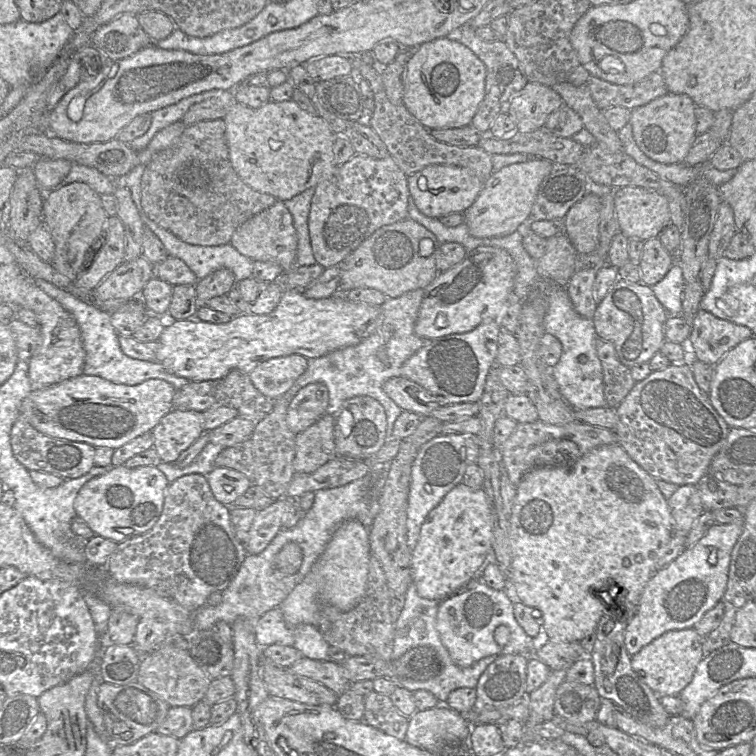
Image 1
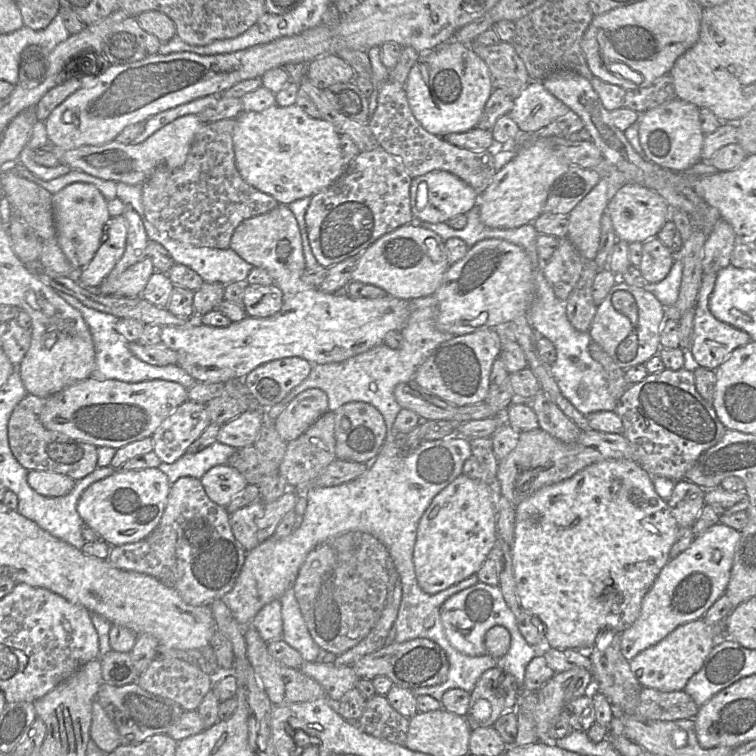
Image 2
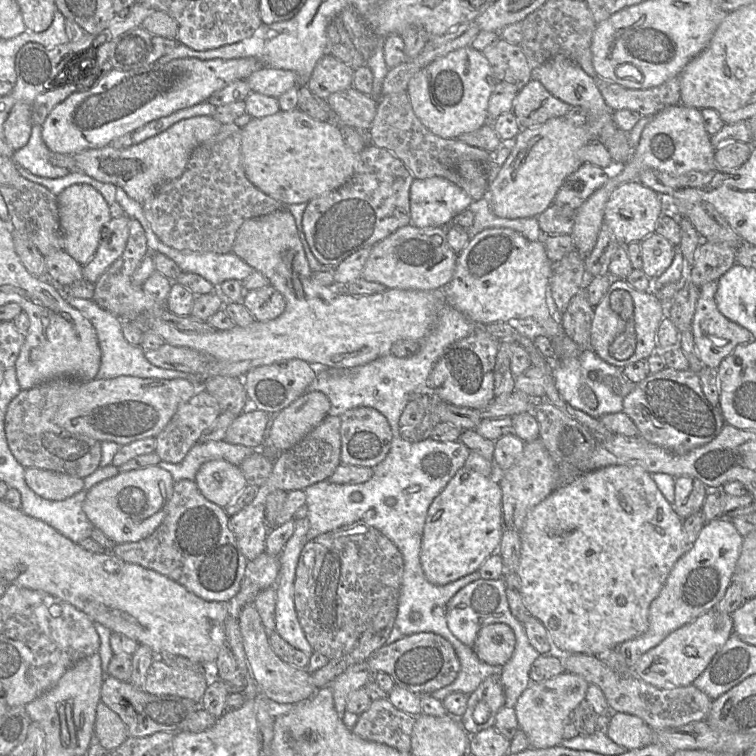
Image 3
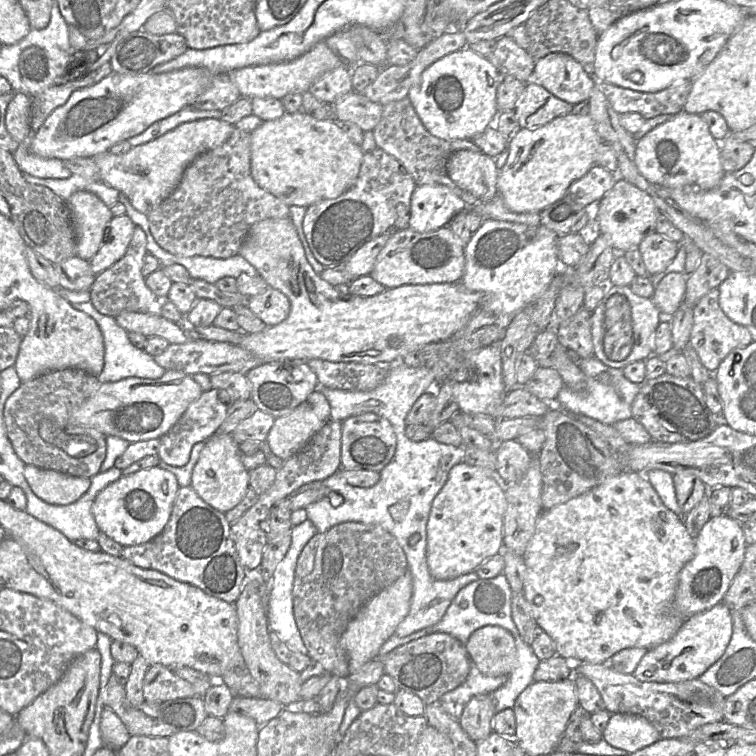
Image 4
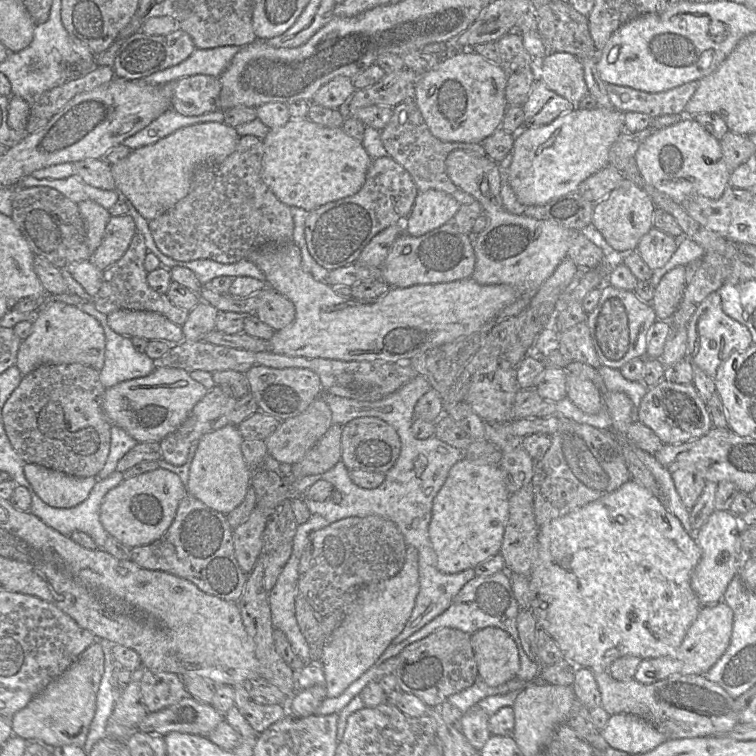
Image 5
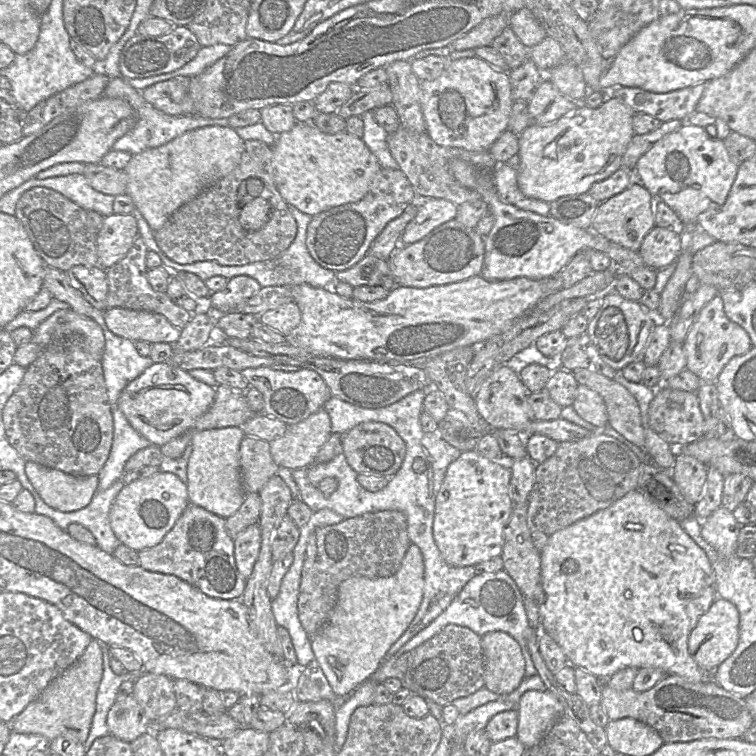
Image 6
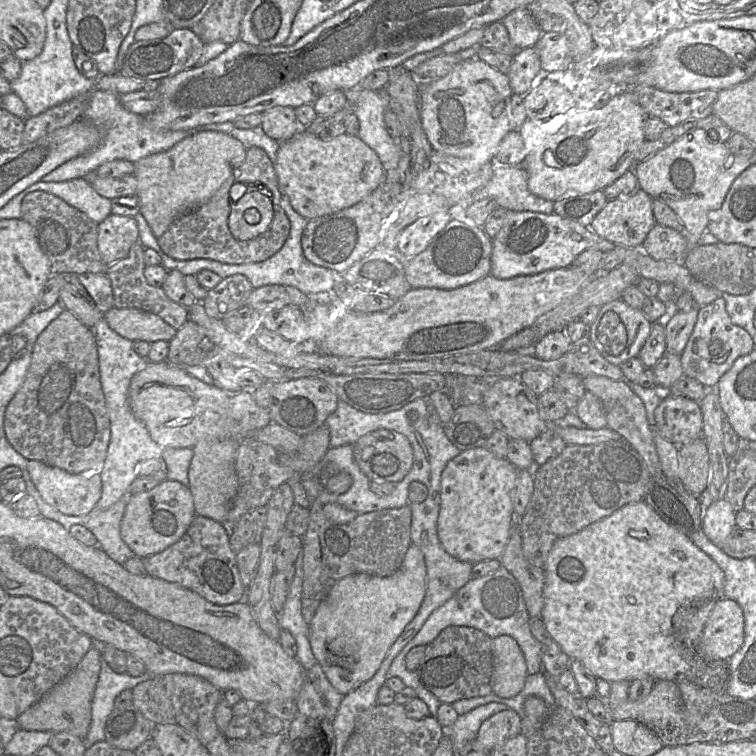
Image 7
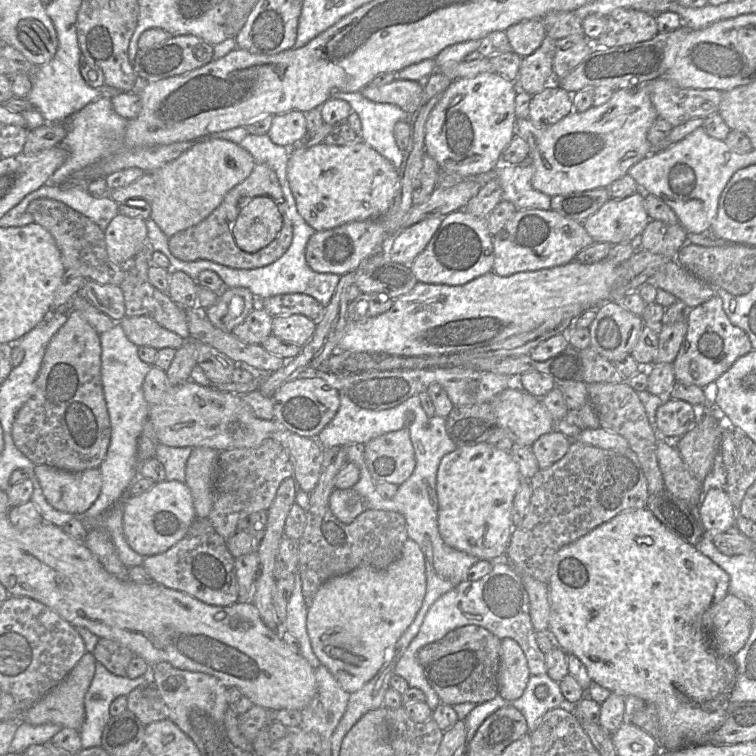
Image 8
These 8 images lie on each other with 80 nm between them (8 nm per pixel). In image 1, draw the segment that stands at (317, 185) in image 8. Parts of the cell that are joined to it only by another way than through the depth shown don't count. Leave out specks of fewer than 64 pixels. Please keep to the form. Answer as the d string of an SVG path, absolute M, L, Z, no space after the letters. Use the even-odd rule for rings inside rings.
M270 100L259 108L251 108L238 102L223 120L230 162L237 175L255 191L270 194L278 201L290 200L301 192L316 187L336 168L333 147L337 135L323 118L307 113L293 100Z

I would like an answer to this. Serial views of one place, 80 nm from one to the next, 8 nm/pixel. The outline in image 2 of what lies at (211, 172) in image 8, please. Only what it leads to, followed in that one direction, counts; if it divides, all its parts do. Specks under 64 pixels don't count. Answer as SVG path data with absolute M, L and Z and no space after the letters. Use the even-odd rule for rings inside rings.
M190 114L175 119L145 141L136 145L126 145L113 140L103 145L86 145L69 150L49 145L49 149L60 164L67 165L71 169L115 183L142 185L158 166L164 165L169 169L182 167L187 159L192 142L203 124L198 115Z

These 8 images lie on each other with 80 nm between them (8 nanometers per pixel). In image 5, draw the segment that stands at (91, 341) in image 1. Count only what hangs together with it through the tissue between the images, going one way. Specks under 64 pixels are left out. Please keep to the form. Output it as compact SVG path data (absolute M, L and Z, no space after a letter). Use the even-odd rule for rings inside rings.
M93 302L80 303L77 307L96 318L103 327L106 344L100 380L105 388L130 379L145 377L154 371L154 360L145 352L137 351L131 338L112 330L107 315L99 312Z

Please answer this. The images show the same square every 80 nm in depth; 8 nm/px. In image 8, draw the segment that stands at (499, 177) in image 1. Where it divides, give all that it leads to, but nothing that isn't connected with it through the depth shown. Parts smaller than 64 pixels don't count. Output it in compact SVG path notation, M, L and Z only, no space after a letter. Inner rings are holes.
M641 83L634 88L617 89L605 104L591 106L584 112L572 111L547 128L535 127L529 118L517 118L516 134L529 144L529 156L533 160L532 186L551 197L606 188L652 153L652 144L648 141L647 135L657 118L658 114L650 96L650 83Z

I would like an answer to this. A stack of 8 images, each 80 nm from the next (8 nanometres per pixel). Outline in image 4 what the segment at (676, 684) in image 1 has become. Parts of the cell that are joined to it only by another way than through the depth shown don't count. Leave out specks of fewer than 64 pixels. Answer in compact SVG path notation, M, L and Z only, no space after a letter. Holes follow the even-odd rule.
M723 603L685 620L668 641L650 649L633 675L642 682L677 683L700 677L724 654L733 631L733 613Z

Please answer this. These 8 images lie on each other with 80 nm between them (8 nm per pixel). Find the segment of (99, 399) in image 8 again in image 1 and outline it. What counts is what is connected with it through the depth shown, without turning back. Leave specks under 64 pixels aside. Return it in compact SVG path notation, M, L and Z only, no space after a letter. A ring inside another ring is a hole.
M22 415L11 429L11 447L15 458L29 471L51 473L66 479L75 479L88 473L93 466L95 447L85 443L55 438L37 431Z

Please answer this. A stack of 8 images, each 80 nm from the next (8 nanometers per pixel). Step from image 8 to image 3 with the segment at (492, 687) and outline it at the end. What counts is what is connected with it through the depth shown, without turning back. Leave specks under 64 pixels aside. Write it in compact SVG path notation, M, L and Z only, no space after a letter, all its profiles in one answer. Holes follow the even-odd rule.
M423 632L405 636L401 640L385 645L367 660L374 674L388 674L395 686L408 690L415 695L430 696L433 692L450 685L460 671L460 661L451 643L440 635Z

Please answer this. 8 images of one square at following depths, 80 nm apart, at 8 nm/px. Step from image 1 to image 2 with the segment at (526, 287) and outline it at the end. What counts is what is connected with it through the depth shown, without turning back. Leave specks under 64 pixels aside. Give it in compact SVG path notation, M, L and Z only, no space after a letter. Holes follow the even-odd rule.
M478 203L466 213L466 216L467 224L461 230L450 227L446 222L433 224L413 219L412 224L436 232L444 241L453 237L460 238L468 247L489 238L506 240L521 247L528 255L533 268L534 296L527 311L527 319L535 332L541 337L549 339L555 346L556 360L551 364L551 372L562 395L585 417L597 411L615 411L618 401L609 392L605 370L598 361L592 358L589 352L589 345L592 342L589 332L580 332L571 325L566 315L566 302L556 297L553 288L542 272L544 262L540 260L537 254L538 232L534 225L528 223L512 229L489 228L481 222ZM579 387L586 390L586 398L579 397Z

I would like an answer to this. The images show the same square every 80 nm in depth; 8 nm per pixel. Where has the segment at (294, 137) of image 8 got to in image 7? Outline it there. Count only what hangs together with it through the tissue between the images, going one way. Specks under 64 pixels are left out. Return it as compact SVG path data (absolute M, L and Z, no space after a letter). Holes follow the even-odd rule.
M276 106L262 114L261 127L270 138L284 142L294 137L300 131L293 108Z

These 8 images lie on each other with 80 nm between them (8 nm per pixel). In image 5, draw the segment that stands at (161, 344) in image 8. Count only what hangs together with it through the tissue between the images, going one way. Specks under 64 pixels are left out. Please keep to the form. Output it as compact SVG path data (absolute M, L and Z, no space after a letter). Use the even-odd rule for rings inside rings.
M121 309L107 315L109 326L116 333L146 340L164 340L173 344L184 340L182 327L154 311Z

